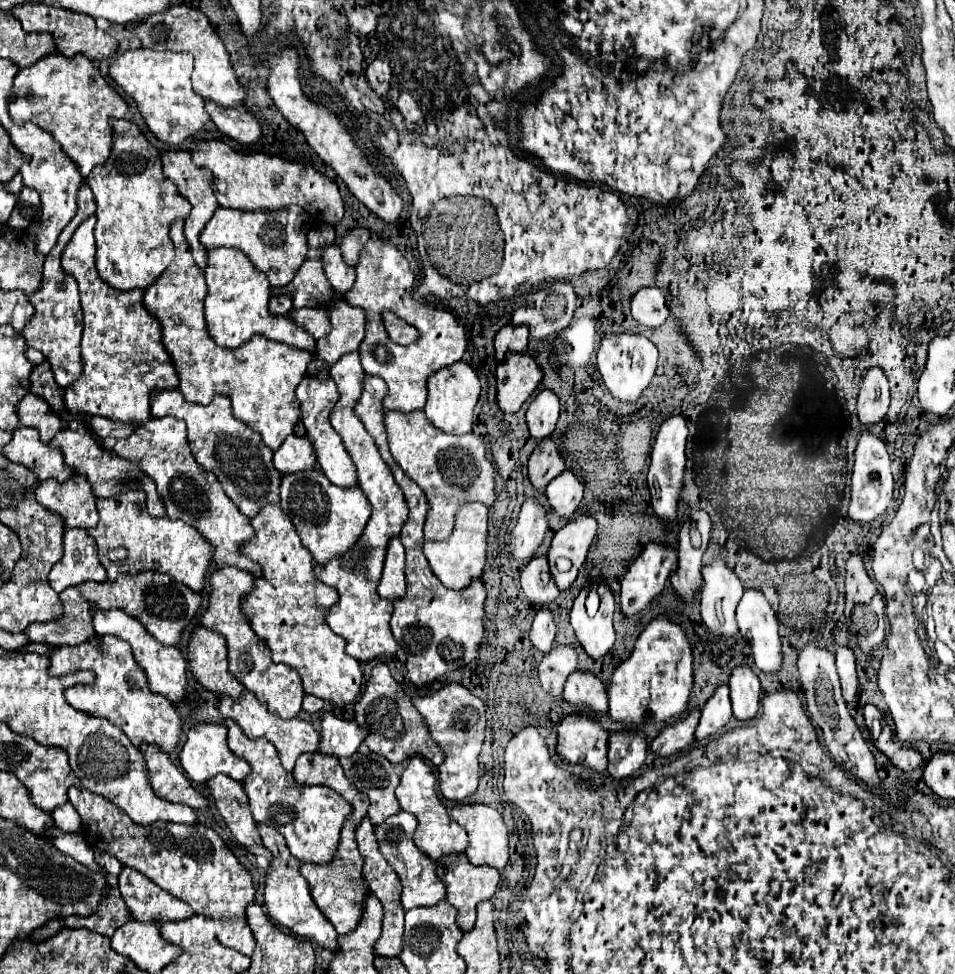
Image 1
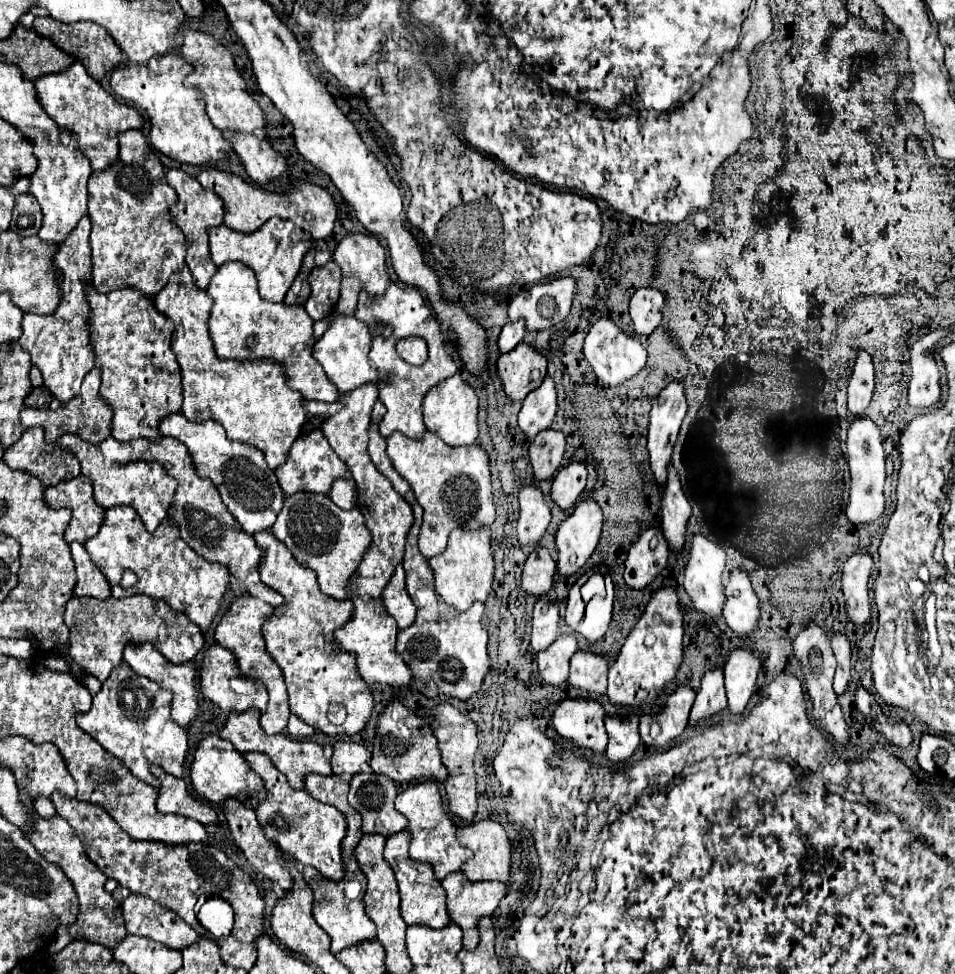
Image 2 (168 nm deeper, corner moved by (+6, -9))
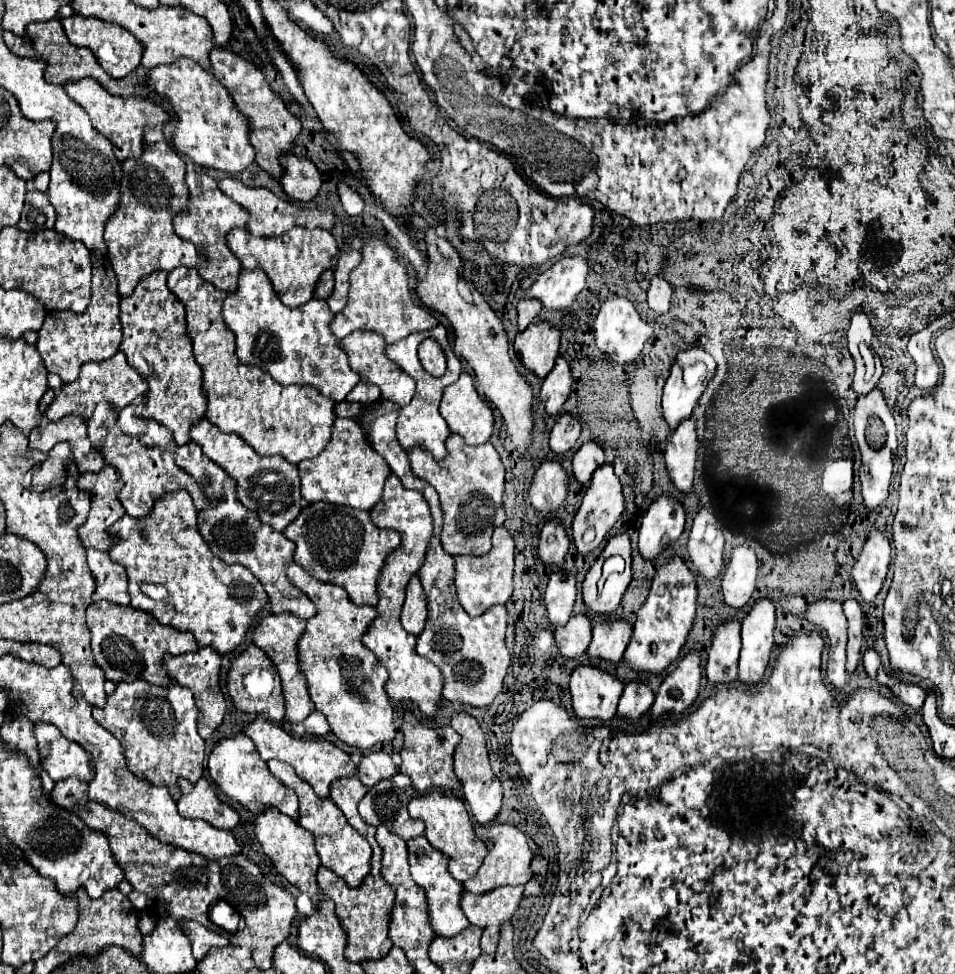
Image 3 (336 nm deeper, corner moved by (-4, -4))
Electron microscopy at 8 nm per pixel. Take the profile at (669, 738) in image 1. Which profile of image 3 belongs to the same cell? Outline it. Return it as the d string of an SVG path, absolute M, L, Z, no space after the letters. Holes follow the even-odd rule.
M689 651L677 665L675 671L671 671L655 695L653 703L653 715L659 717L667 711L683 713L699 693L699 679L701 679L701 657L699 651Z

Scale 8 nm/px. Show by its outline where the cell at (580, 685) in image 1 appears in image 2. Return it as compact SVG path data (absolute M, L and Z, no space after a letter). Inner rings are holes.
M579 650L573 654L567 682L571 688L601 696L607 692L607 662L589 650Z

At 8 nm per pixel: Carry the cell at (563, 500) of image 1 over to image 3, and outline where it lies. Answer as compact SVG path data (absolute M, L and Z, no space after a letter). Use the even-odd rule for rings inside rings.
M589 441L589 443L581 445L579 451L573 457L573 475L577 477L579 483L585 485L585 483L589 483L591 475L595 473L595 469L599 465L603 465L603 463L605 463L603 449L597 443Z

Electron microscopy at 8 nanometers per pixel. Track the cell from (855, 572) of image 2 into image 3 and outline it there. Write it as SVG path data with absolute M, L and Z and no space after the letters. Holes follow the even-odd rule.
M871 529L859 559L853 565L853 581L865 601L873 601L887 577L891 545L881 529Z

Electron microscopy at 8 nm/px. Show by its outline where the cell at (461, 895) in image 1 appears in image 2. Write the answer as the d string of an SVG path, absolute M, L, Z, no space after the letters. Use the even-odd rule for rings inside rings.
M457 870L451 872L449 876L445 876L445 880L441 882L445 892L447 892L447 912L451 916L451 920L455 924L459 924L459 928L463 930L463 948L473 950L479 944L479 934L477 934L477 920L481 916L489 916L493 914L493 910L497 908L499 900L505 896L507 886L501 882L469 882L467 876Z

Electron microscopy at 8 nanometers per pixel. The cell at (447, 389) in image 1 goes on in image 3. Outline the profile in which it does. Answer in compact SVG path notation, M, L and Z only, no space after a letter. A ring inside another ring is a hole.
M461 373L461 377L445 389L439 413L449 429L461 435L467 445L487 443L493 433L491 405L479 397L473 379L467 373Z

